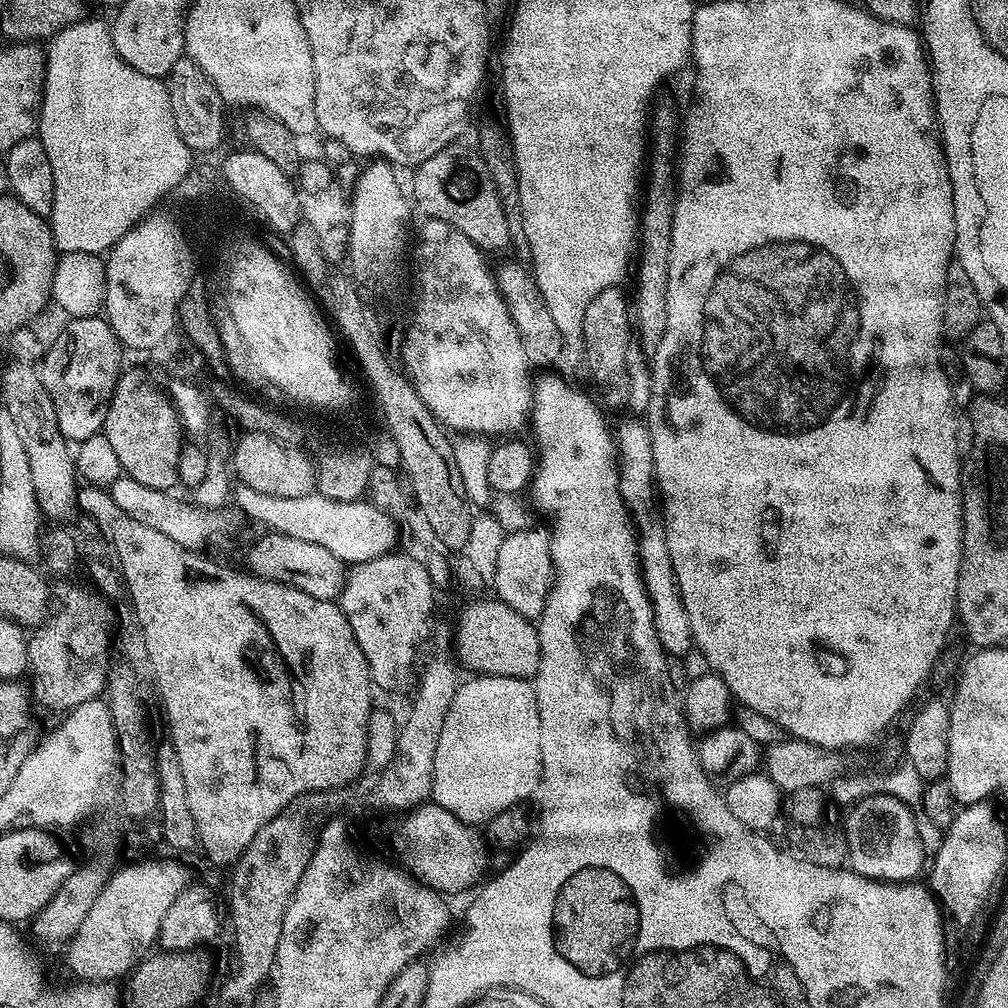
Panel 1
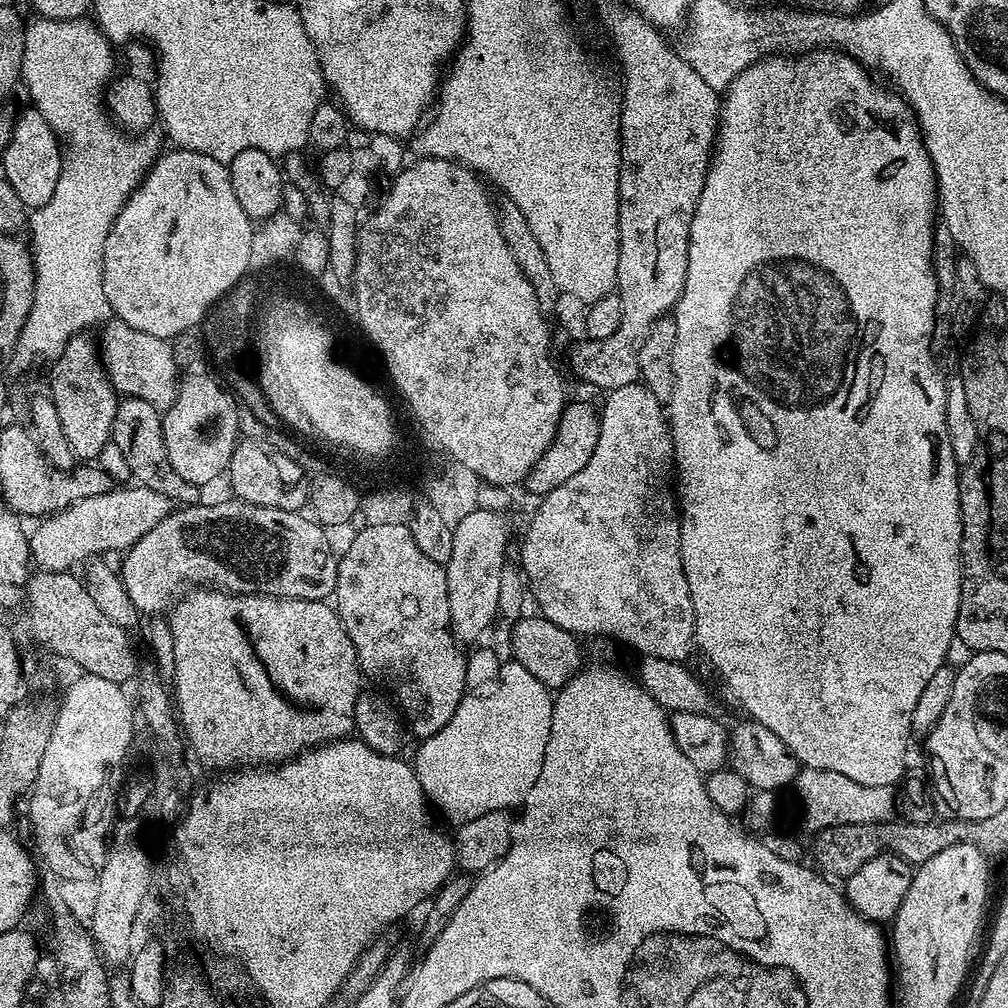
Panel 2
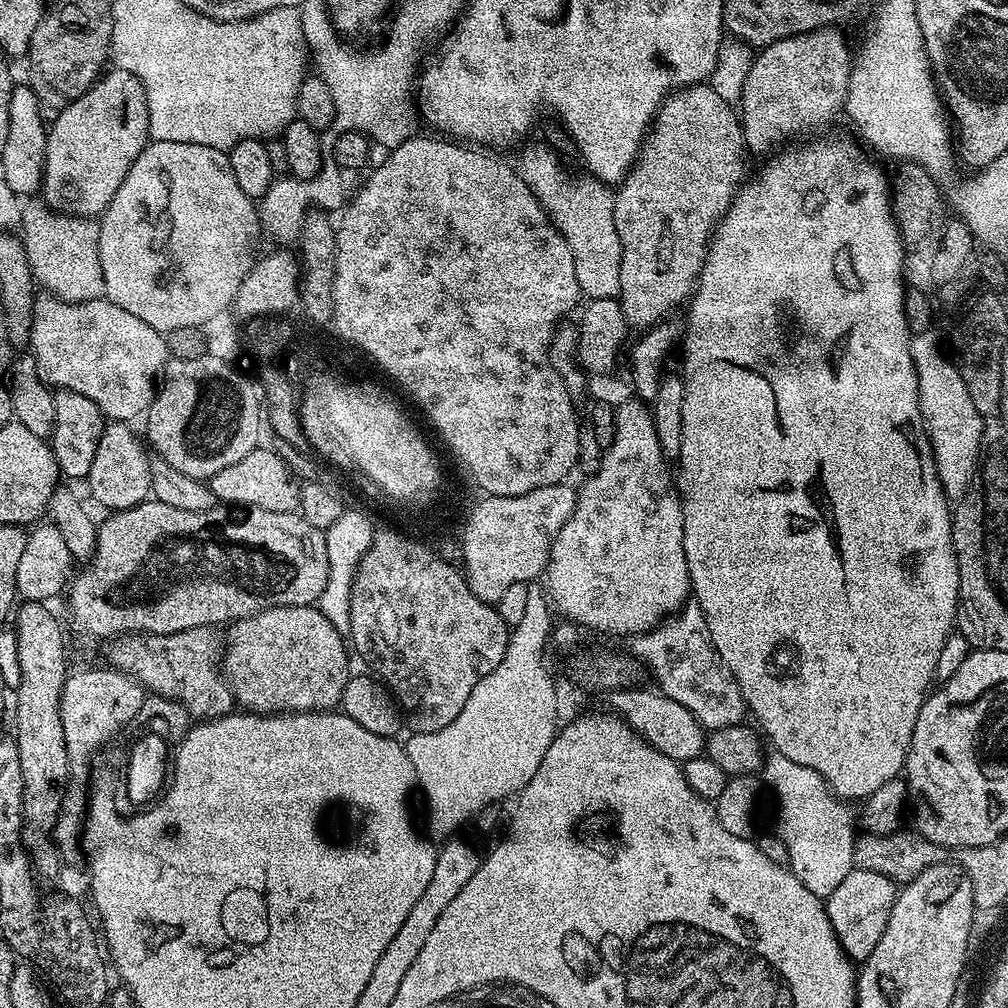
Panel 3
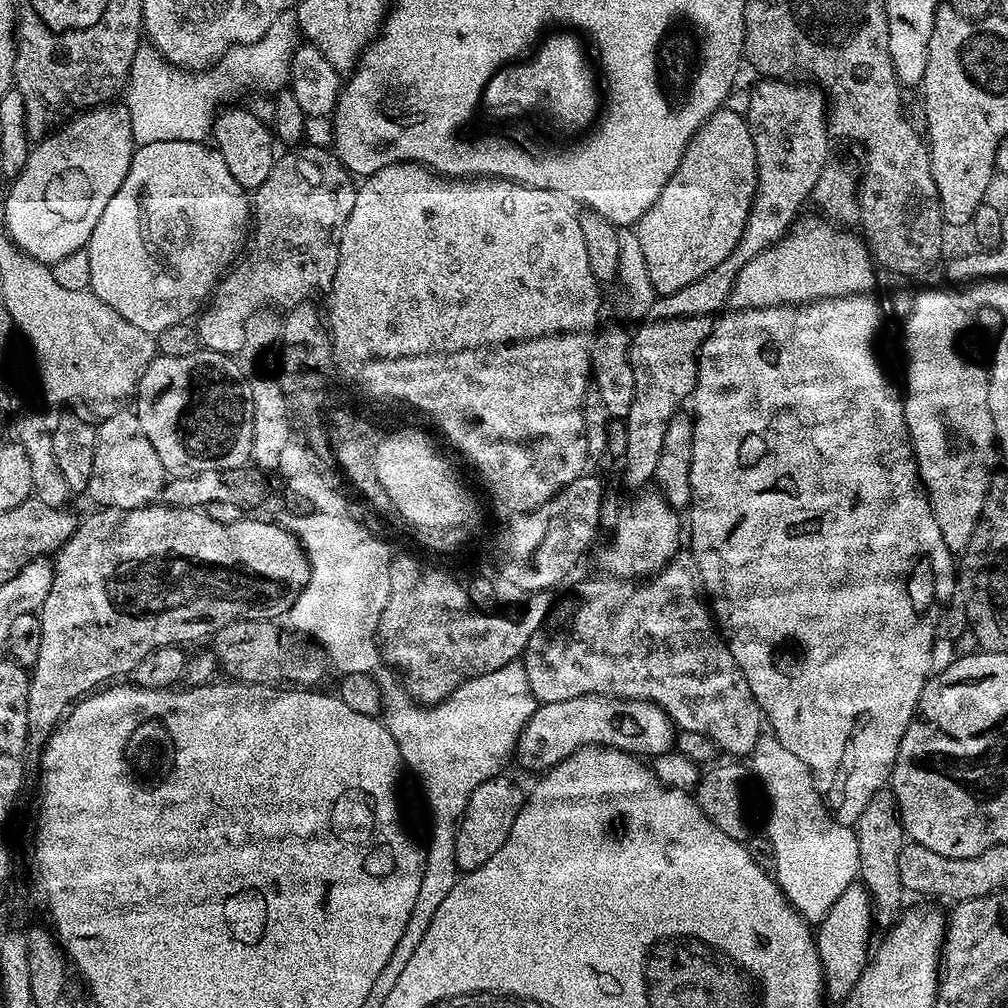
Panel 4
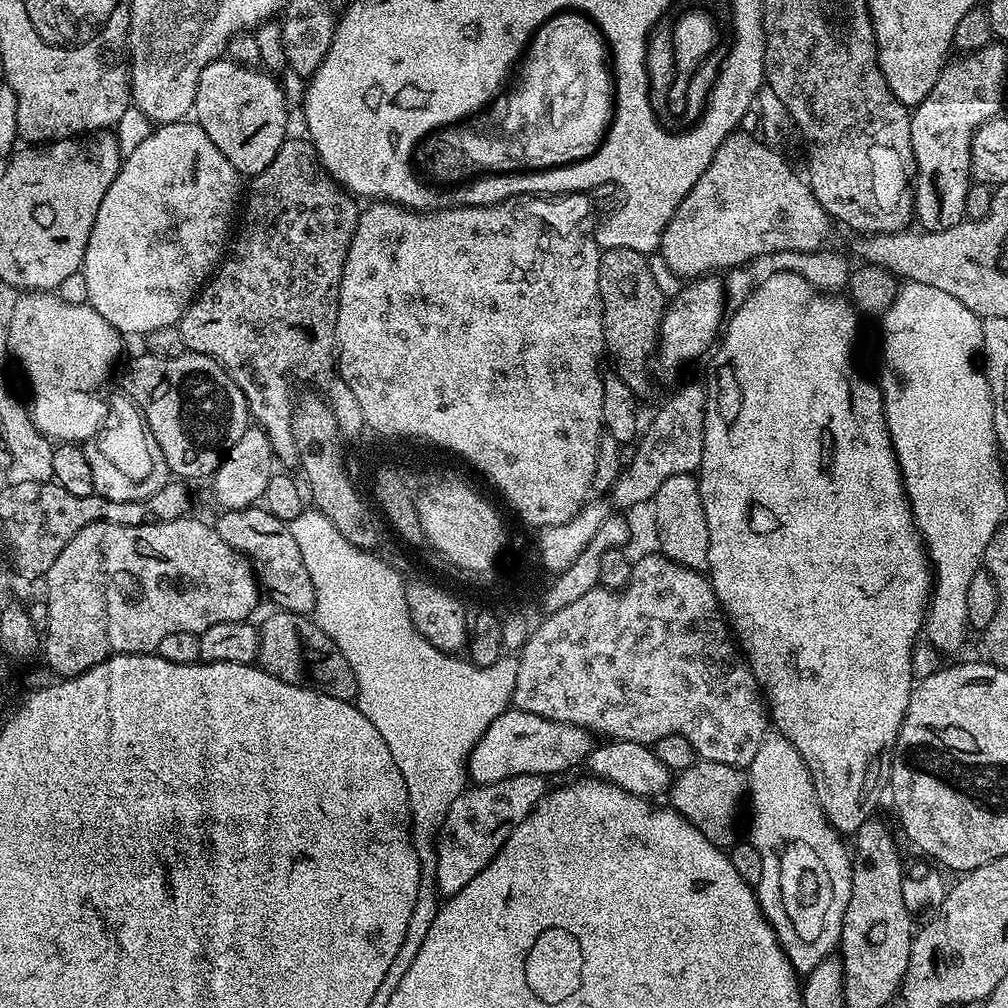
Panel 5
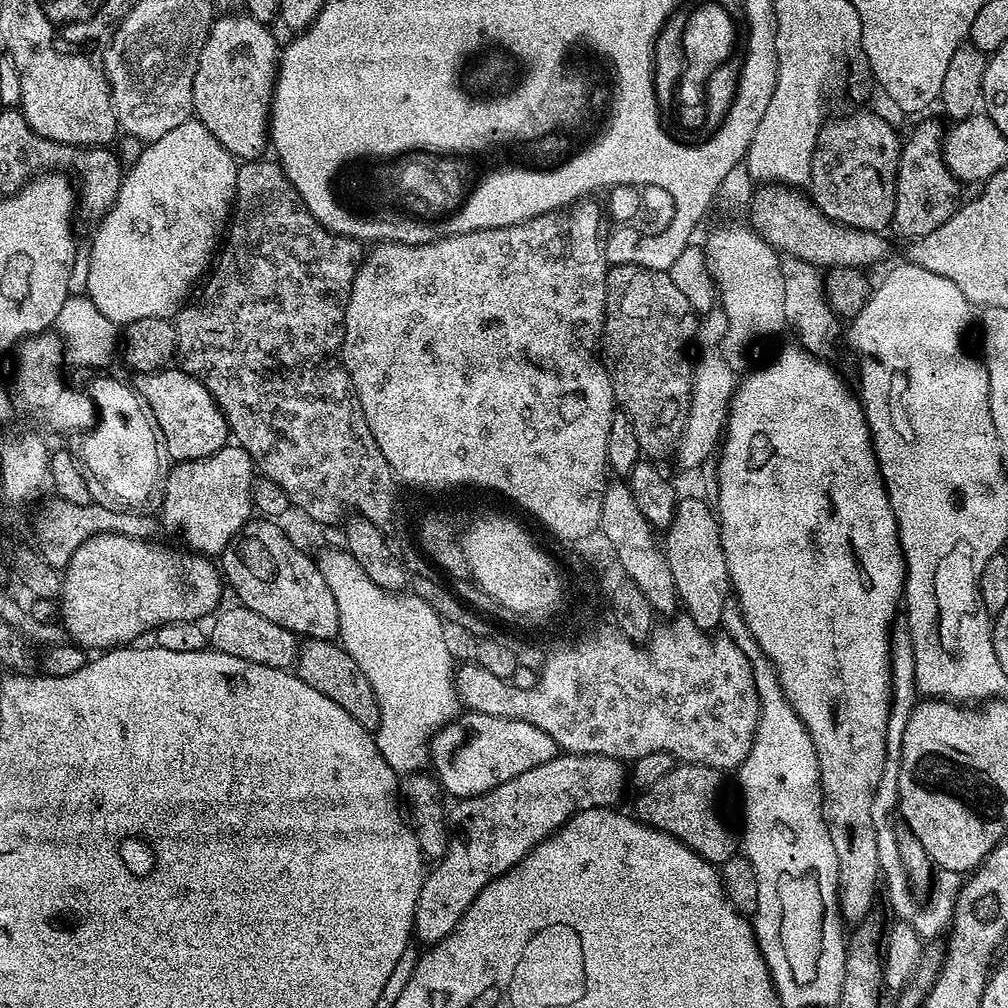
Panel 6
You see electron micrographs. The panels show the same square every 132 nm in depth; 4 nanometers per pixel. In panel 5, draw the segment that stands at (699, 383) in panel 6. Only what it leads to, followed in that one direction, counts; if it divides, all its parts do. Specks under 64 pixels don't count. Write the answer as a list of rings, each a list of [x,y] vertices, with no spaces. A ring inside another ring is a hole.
[[[688,384],[685,388],[680,388],[660,409],[656,412],[656,421],[652,425],[645,427],[643,429],[642,435],[639,437],[638,443],[636,444],[636,453],[634,454],[634,460],[631,465],[625,467],[623,472],[620,473],[620,477],[614,482],[611,491],[610,497],[616,504],[625,504],[626,507],[632,508],[635,504],[644,504],[653,499],[658,490],[658,486],[662,486],[662,482],[666,482],[666,478],[674,478],[674,474],[686,474],[687,472],[695,473],[699,469],[700,463],[702,462],[702,450],[704,449],[704,402],[706,399],[706,392],[703,387],[700,388],[696,384]]]

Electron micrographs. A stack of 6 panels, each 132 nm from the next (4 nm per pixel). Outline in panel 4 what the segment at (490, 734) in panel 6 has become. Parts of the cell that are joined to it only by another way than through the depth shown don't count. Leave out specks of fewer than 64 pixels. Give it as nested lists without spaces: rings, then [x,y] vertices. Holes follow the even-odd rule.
[[[590,694],[582,698],[566,698],[566,702],[540,704],[536,713],[526,722],[522,734],[516,743],[515,763],[520,763],[528,772],[543,774],[558,762],[570,758],[579,748],[621,748],[641,758],[655,758],[673,751],[678,729],[672,719],[657,704],[645,700],[623,700],[613,696]]]

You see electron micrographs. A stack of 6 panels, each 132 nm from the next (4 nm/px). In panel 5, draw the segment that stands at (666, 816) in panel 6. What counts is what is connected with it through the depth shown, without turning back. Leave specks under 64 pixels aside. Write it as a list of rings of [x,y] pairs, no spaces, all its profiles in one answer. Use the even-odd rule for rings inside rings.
[[[697,759],[686,770],[682,770],[673,779],[670,789],[670,806],[678,814],[682,814],[710,842],[714,842],[720,848],[731,849],[737,843],[736,819],[740,816],[740,803],[745,803],[748,796],[748,777],[745,769],[726,766],[726,762],[710,762]]]

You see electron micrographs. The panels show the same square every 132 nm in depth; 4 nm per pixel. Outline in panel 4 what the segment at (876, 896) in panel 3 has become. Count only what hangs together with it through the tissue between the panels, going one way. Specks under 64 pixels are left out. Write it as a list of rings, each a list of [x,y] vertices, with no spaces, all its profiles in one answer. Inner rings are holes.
[[[860,882],[846,886],[838,902],[834,902],[824,919],[819,921],[818,931],[815,933],[816,949],[824,975],[824,990],[829,1001],[845,1000],[854,986],[858,986],[858,978],[862,978],[870,959],[872,928],[874,929],[874,909],[868,889]]]

